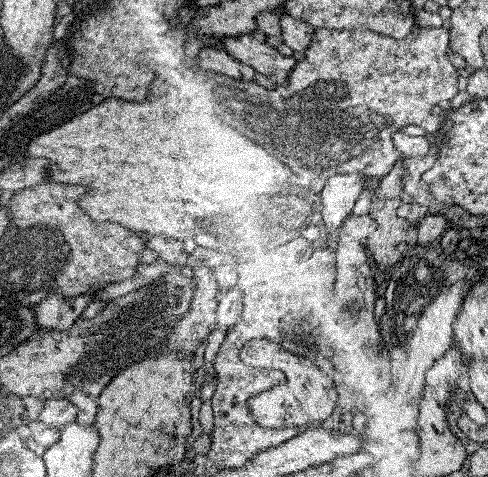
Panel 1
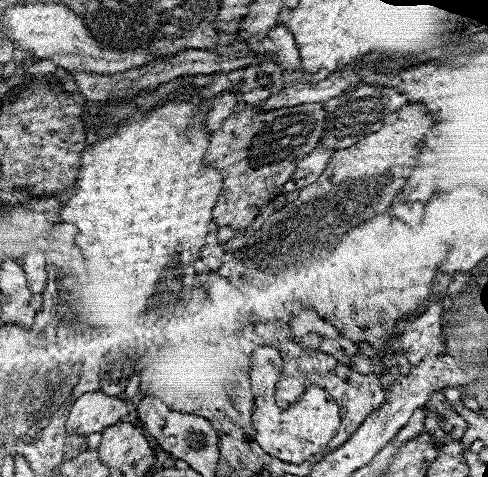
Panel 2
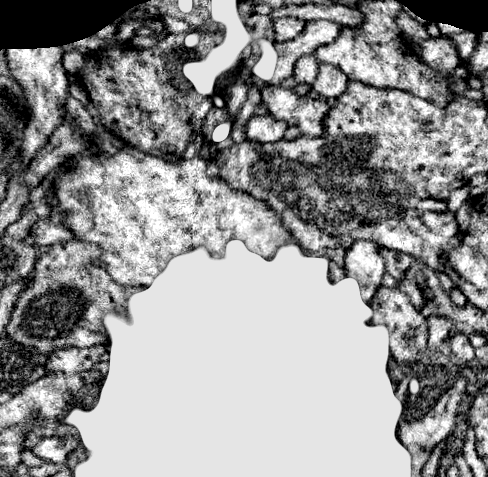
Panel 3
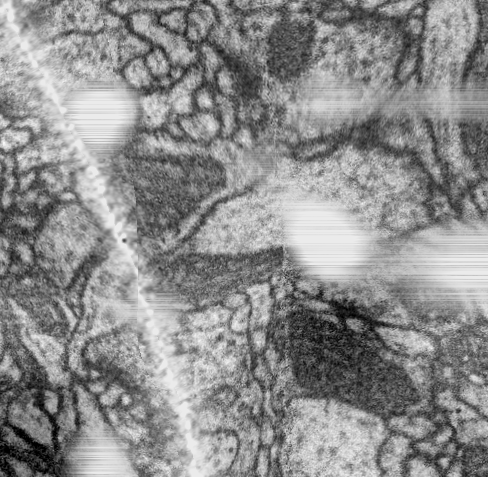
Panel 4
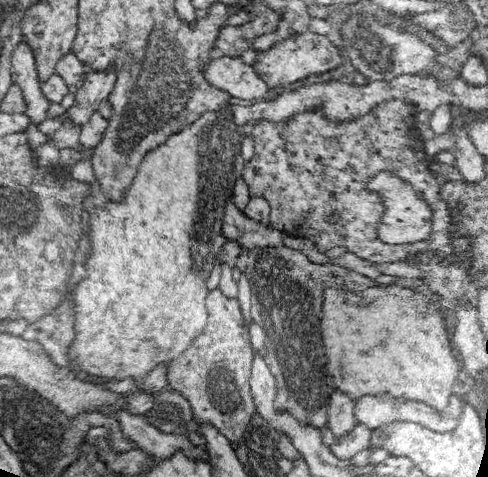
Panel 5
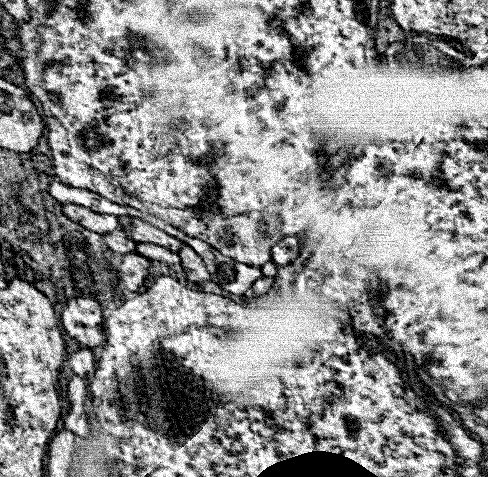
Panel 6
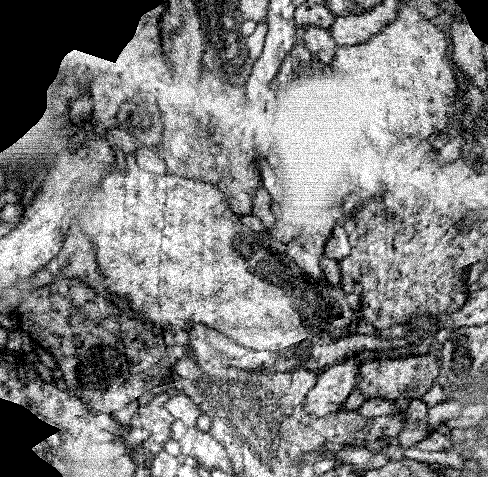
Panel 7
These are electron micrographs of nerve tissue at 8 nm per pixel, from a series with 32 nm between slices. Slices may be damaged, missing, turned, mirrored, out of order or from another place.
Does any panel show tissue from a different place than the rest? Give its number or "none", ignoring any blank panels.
6

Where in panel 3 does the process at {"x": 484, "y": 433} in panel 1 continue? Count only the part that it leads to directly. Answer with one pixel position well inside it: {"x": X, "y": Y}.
{"x": 458, "y": 473}

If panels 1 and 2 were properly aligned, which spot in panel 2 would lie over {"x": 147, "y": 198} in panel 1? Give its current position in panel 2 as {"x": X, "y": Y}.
{"x": 178, "y": 219}

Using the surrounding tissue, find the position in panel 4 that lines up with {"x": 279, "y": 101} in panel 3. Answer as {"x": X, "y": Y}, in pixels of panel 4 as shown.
{"x": 183, "y": 93}

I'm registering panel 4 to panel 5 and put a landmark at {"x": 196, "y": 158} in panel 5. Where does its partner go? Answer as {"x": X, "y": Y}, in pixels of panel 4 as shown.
{"x": 213, "y": 254}

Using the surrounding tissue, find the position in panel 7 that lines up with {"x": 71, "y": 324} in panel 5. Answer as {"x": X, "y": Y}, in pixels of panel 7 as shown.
{"x": 95, "y": 257}

